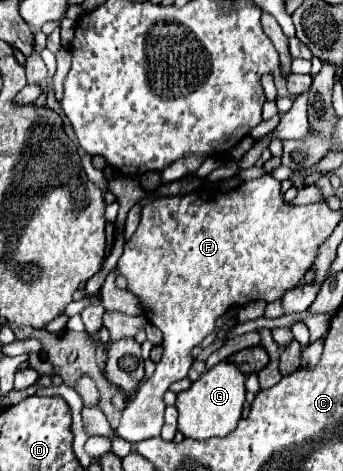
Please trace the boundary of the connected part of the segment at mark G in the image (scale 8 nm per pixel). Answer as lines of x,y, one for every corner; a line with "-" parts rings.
224,361
214,365
192,383
188,391
182,391
176,399
178,409
178,431
190,439
210,439
210,437
226,437
236,429
236,423
242,417
242,405
246,401
246,375
238,371
236,365

